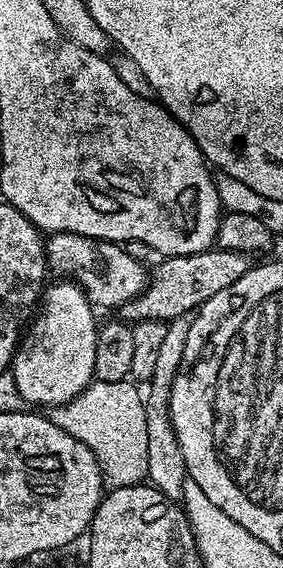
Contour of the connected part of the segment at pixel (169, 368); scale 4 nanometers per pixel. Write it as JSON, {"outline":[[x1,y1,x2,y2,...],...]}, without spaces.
{"outline":[[179,316,175,320,167,321,165,338,161,345,161,351,157,357,157,363,153,370,153,378,149,382,149,388,145,396,145,426,149,434,149,454,147,455,147,480,152,488,165,494,168,500,182,501,183,487,188,480,185,458,181,454,181,446,175,437,173,422,171,421,171,391,173,382,179,373,181,358,189,353,185,350,185,341,189,339,189,326,191,320,187,316]]}

